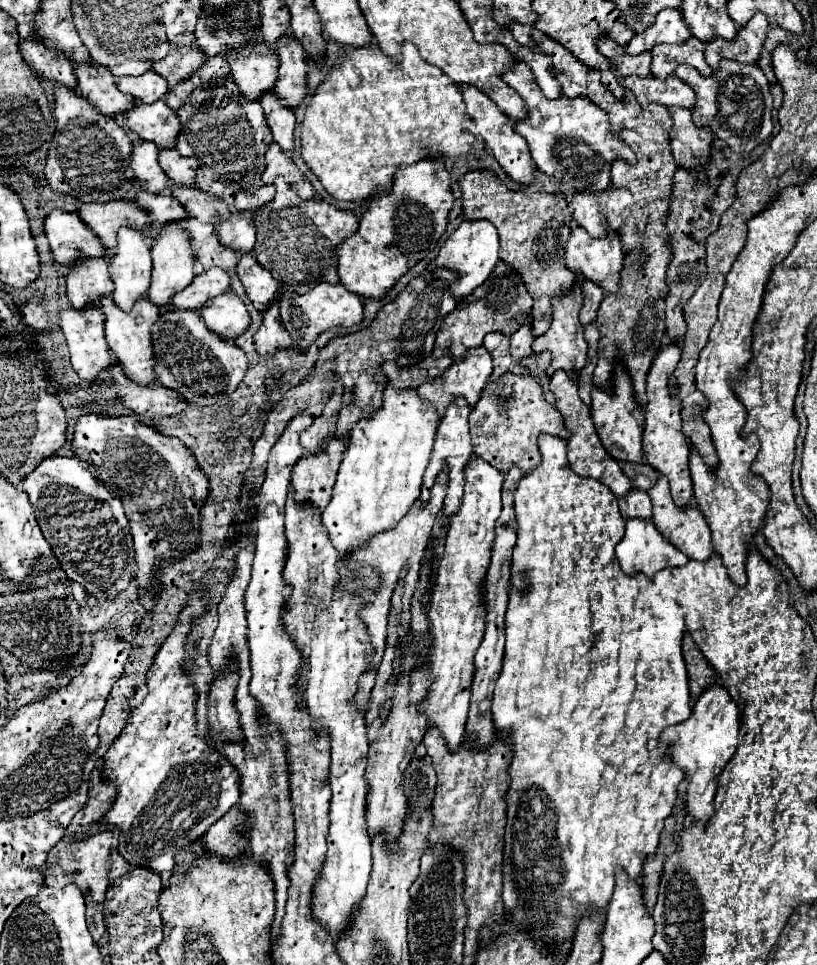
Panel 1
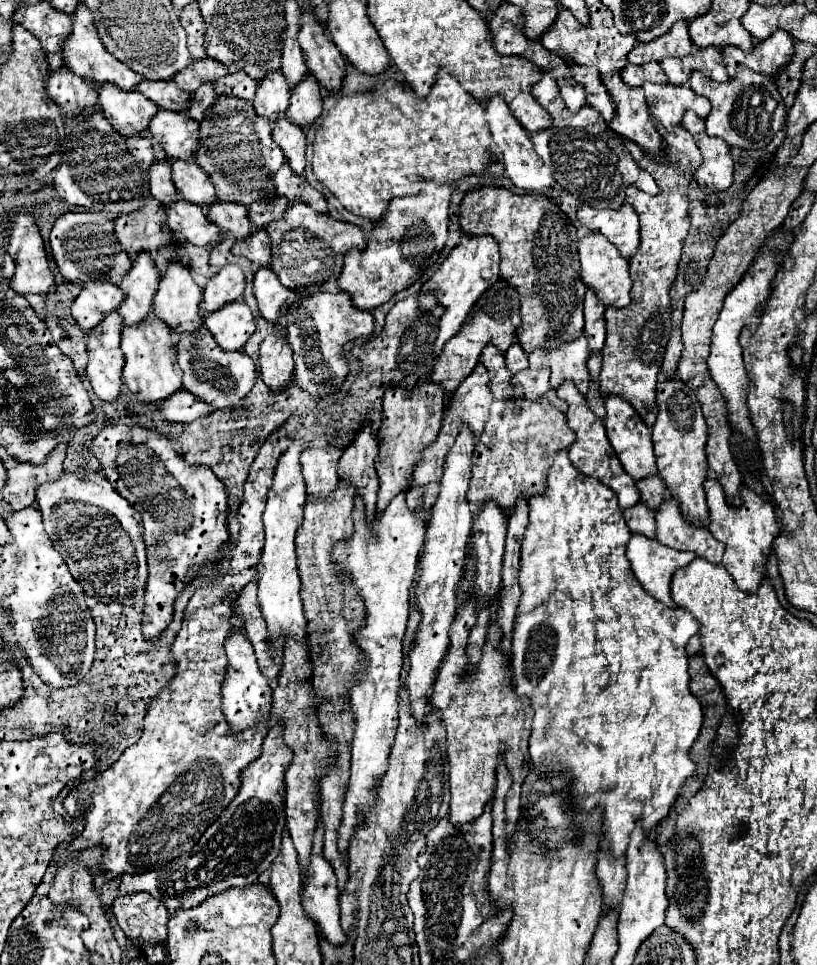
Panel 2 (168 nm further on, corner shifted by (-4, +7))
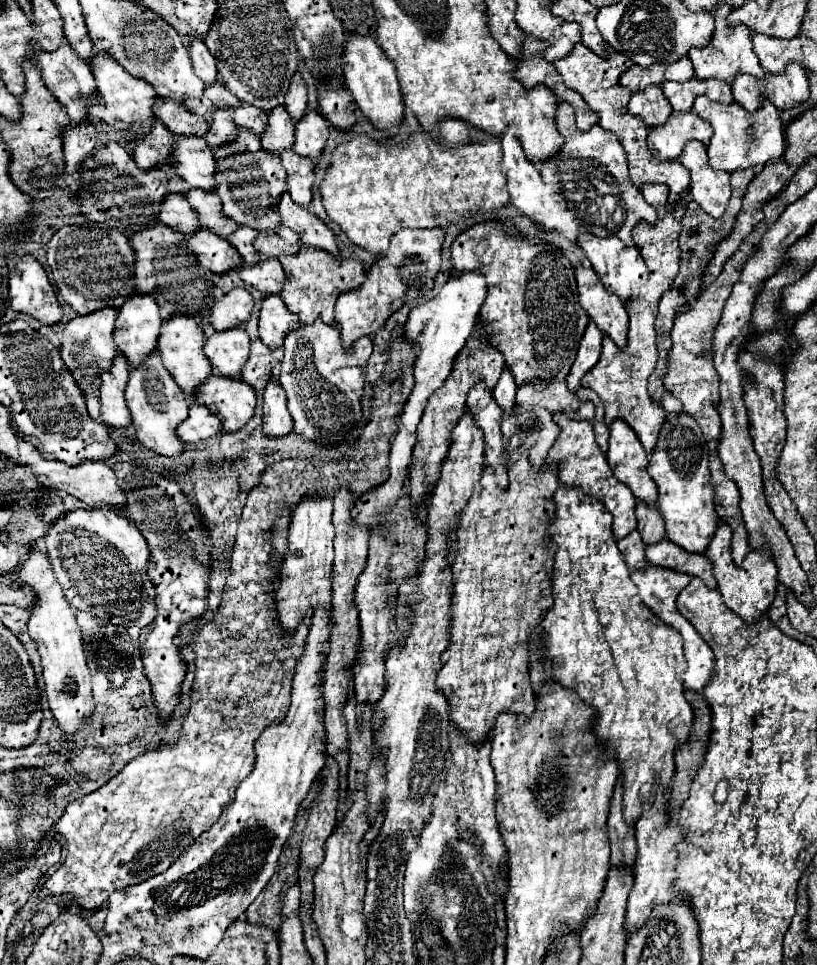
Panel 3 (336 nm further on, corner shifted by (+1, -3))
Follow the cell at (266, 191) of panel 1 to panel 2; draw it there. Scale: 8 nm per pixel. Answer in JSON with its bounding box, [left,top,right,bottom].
[248,197,290,229]

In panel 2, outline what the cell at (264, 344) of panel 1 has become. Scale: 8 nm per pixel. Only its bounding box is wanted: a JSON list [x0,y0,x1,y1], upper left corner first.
[260,325,294,389]

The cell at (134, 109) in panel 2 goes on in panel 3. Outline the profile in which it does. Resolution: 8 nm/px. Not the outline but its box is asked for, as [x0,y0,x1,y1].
[135,121,173,169]

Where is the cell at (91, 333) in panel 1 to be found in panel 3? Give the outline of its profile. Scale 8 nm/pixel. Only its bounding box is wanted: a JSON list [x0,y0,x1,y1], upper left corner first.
[101,357,131,427]

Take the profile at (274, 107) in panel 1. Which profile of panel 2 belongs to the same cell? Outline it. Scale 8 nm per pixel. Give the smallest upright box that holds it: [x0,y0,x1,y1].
[272,115,306,175]

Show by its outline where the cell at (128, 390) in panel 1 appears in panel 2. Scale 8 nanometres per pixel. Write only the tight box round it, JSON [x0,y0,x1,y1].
[156,389,212,423]

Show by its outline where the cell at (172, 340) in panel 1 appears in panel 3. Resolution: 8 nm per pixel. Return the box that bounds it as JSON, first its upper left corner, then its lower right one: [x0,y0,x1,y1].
[195,375,255,431]

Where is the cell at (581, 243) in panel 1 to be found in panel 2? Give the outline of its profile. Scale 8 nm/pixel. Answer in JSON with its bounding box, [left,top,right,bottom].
[578,231,630,307]

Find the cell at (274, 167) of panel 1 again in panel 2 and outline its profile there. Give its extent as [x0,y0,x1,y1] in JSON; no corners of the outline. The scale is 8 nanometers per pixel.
[274,161,328,213]

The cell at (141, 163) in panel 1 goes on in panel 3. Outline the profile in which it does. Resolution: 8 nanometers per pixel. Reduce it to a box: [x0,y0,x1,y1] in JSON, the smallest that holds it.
[159,195,199,235]

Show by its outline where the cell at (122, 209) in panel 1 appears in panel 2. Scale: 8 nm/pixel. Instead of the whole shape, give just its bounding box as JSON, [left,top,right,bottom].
[114,199,174,257]

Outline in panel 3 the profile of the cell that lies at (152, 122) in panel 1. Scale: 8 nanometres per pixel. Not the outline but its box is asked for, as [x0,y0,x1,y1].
[171,137,215,191]

